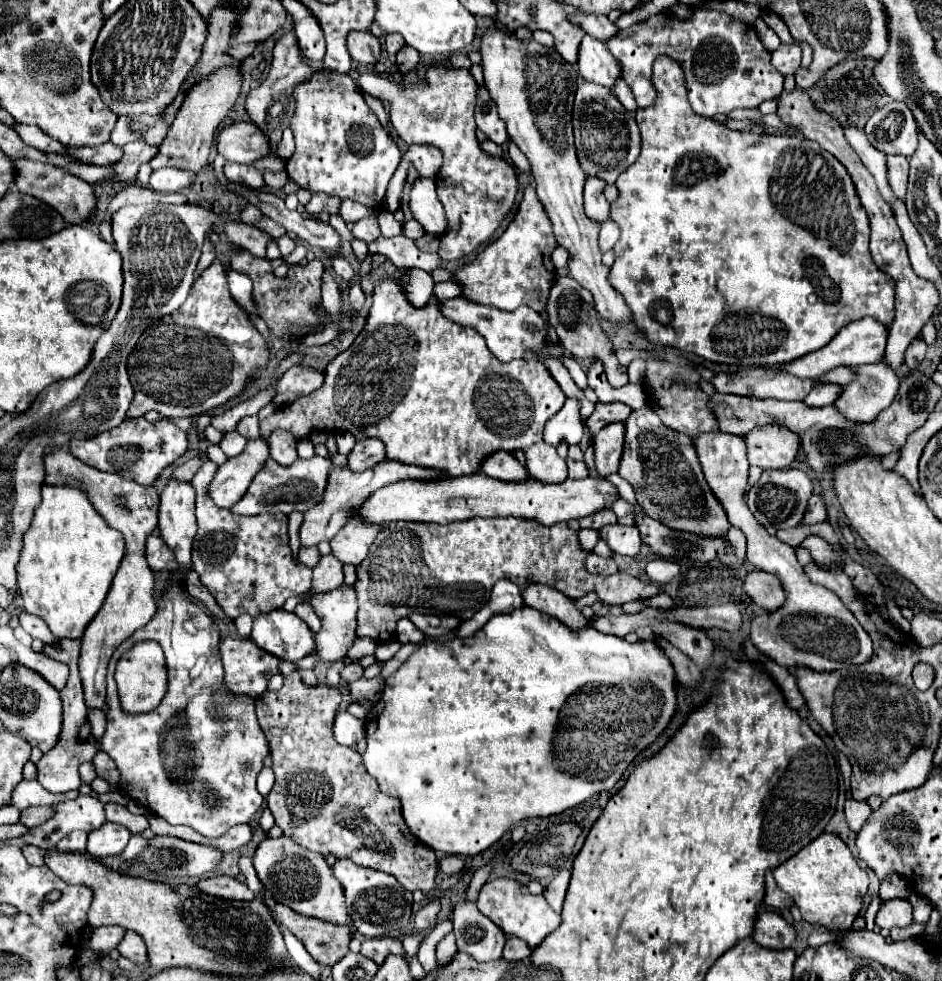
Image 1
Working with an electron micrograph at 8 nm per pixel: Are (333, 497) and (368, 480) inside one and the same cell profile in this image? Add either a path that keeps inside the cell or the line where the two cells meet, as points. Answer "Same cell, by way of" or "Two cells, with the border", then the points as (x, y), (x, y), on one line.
Same cell, by way of (350, 491)

